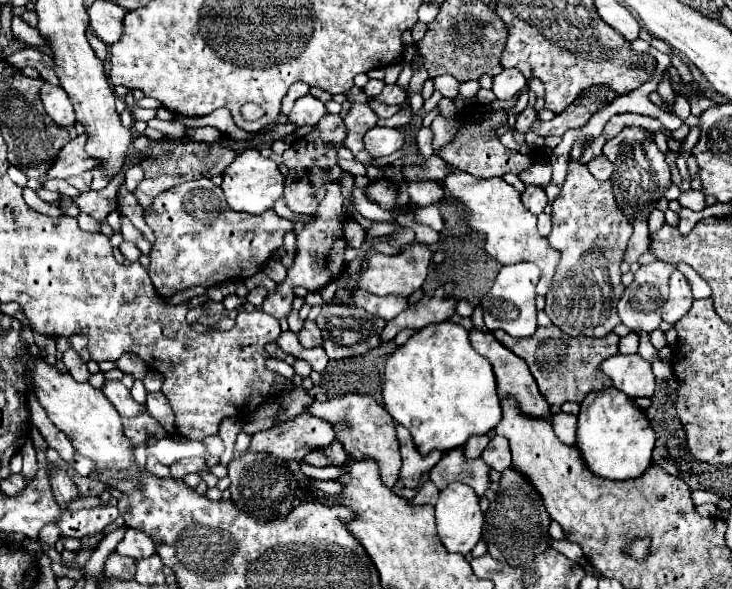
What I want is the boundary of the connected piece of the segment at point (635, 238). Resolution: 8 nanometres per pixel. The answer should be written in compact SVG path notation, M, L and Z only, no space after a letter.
M625 127L617 137L613 137L611 141L605 143L603 153L613 163L611 185L613 185L617 209L629 219L629 223L633 227L633 234L629 239L623 258L625 263L631 265L649 249L647 219L649 219L651 211L655 209L657 201L671 187L671 173L669 173L669 165L665 161L665 155L657 149L655 143L645 139L645 133L641 127Z

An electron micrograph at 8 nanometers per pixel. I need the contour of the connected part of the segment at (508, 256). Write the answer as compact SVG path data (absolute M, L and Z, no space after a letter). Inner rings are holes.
M451 167L451 173L441 181L441 185L447 193L447 199L451 203L459 203L469 213L467 227L484 233L486 241L491 245L491 248L485 248L489 256L497 259L501 265L531 261L541 269L539 295L545 295L553 279L559 255L557 251L551 251L547 239L537 233L537 227L535 227L537 217L529 215L529 211L521 207L521 195L513 189L513 185L505 183L501 177L493 177L493 179L473 177L455 167Z

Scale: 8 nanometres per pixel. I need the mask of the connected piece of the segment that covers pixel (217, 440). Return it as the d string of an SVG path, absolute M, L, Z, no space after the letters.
M218 434L206 437L202 442L210 450L211 455L213 457L215 457L217 459L224 459L224 454L223 454L224 444Z

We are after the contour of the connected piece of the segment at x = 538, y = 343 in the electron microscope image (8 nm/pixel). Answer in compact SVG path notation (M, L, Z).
M549 325L549 327L539 327L535 335L523 337L523 339L515 339L507 335L505 331L493 331L493 335L503 347L513 351L517 357L521 357L529 365L529 371L533 373L549 405L561 407L567 401L581 403L587 393L613 387L613 381L605 373L601 373L601 363L619 353L617 333L611 333L603 339L593 339L593 337L583 337L583 335L571 337L563 333L559 327Z

